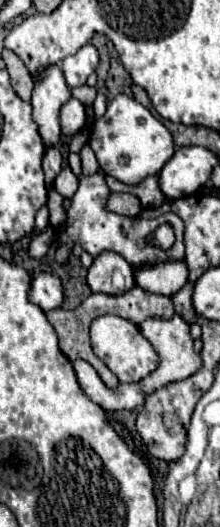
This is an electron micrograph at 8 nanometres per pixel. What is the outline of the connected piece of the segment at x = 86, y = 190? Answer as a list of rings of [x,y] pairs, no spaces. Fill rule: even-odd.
[[[93,174],[93,176],[83,176],[81,178],[81,184],[79,184],[79,190],[77,194],[71,198],[71,206],[67,210],[67,220],[63,222],[63,226],[59,228],[59,234],[57,234],[57,250],[55,250],[55,260],[57,264],[67,264],[69,256],[71,256],[71,250],[73,246],[79,242],[83,246],[83,250],[87,250],[93,258],[105,250],[111,250],[111,252],[117,252],[121,254],[133,268],[143,268],[143,266],[153,266],[157,262],[173,262],[173,260],[183,260],[185,258],[185,244],[183,244],[183,232],[185,232],[185,226],[181,222],[181,218],[177,218],[177,214],[169,212],[169,214],[163,214],[159,218],[153,218],[153,220],[131,220],[127,216],[119,216],[119,214],[113,214],[113,212],[107,212],[105,210],[105,200],[109,196],[109,188],[103,180],[103,174]],[[159,224],[173,224],[175,228],[175,246],[167,252],[159,250],[159,248],[153,248],[153,246],[147,246],[145,244],[145,238],[149,236],[149,232],[153,232]]]

